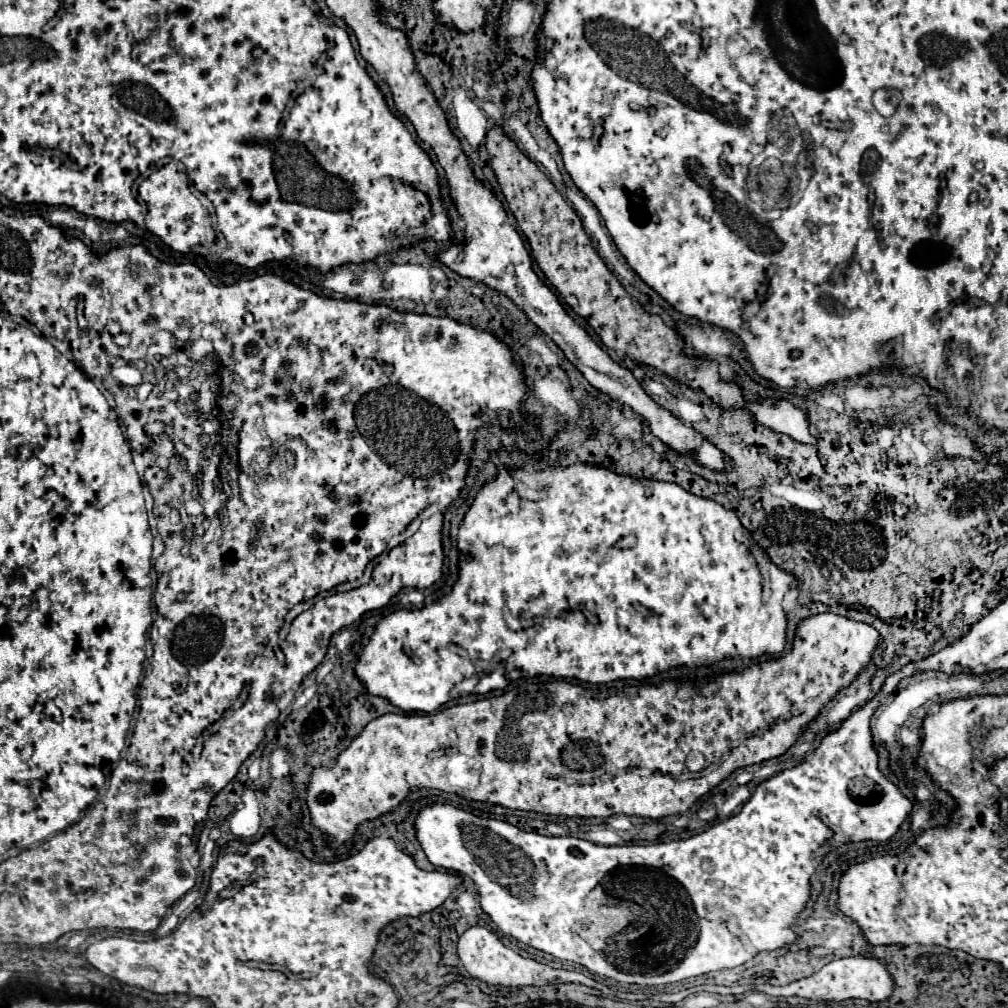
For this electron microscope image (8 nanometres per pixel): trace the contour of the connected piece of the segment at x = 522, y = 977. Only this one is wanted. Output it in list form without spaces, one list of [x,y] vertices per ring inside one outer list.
[[[473,926],[459,936],[457,954],[461,958],[461,964],[465,966],[465,970],[473,978],[483,980],[483,982],[493,984],[493,986],[543,986],[543,984],[557,984],[557,982],[579,982],[579,984],[585,984],[589,988],[597,988],[601,992],[609,990],[603,982],[599,982],[599,980],[595,980],[583,972],[555,970],[555,968],[545,966],[537,960],[523,958],[517,952],[513,952],[511,948],[503,946],[501,940],[493,932],[489,932],[487,928],[481,928],[481,926]]]

